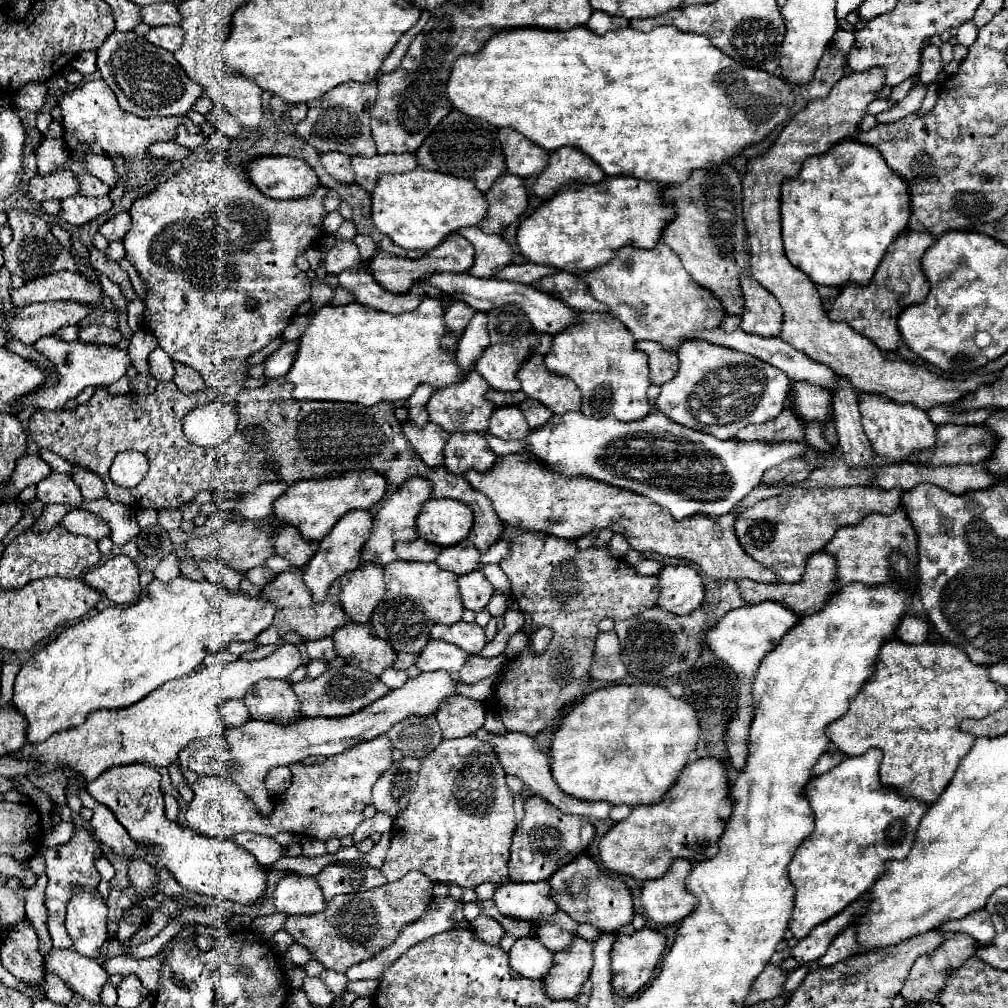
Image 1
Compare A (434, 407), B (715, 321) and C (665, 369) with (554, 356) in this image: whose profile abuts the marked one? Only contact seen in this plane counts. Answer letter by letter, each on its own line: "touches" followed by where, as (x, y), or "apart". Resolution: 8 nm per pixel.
A: apart
B: touches (623, 325)
C: touches (648, 361)

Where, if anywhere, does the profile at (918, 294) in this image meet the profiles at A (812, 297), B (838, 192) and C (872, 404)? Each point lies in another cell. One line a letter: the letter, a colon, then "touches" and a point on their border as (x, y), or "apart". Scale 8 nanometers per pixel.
A: touches (859, 333)
B: touches (877, 266)
C: apart

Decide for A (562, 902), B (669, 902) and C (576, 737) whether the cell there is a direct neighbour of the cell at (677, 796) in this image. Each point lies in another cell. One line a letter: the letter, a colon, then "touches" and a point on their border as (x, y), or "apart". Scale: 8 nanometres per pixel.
A: touches (606, 869)
B: touches (668, 868)
C: touches (666, 791)

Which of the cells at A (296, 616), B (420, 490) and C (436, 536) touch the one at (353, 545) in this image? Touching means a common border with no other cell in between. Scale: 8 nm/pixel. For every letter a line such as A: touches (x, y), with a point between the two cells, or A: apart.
A: touches (311, 590)
B: touches (367, 540)
C: apart

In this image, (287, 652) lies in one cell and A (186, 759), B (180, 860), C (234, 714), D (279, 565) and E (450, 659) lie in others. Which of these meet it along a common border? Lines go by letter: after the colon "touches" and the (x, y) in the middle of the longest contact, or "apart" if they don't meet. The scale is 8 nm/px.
A: touches (194, 741)
B: touches (120, 765)
C: touches (227, 700)
D: apart
E: apart

